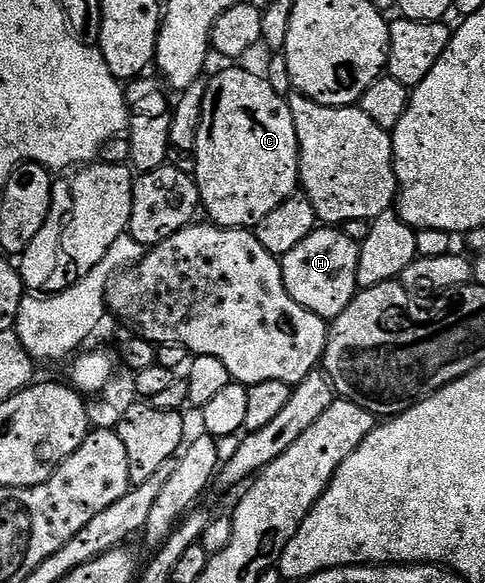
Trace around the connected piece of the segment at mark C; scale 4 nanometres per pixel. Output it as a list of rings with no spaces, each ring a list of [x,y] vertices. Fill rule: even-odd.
[[[237,65],[230,71],[221,71],[213,80],[208,80],[205,88],[205,99],[201,102],[203,109],[203,117],[199,125],[199,137],[197,138],[197,150],[195,152],[195,167],[197,163],[197,171],[195,170],[195,178],[197,180],[197,188],[201,194],[201,207],[203,208],[210,220],[219,227],[236,227],[238,229],[253,229],[259,221],[263,221],[263,217],[267,217],[267,213],[271,213],[271,209],[279,209],[279,205],[283,205],[283,201],[287,201],[293,196],[299,187],[299,152],[297,149],[297,134],[295,133],[295,121],[293,114],[289,108],[289,101],[286,96],[281,95],[276,89],[269,84],[268,78],[264,74],[256,75],[253,71],[240,71]]]

